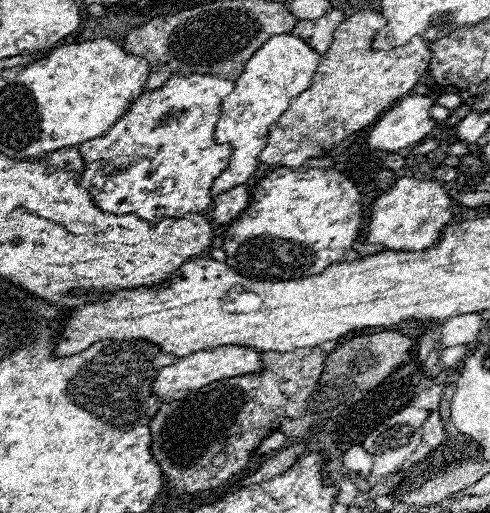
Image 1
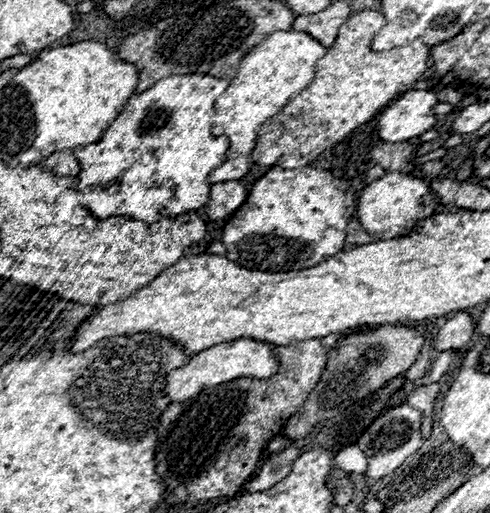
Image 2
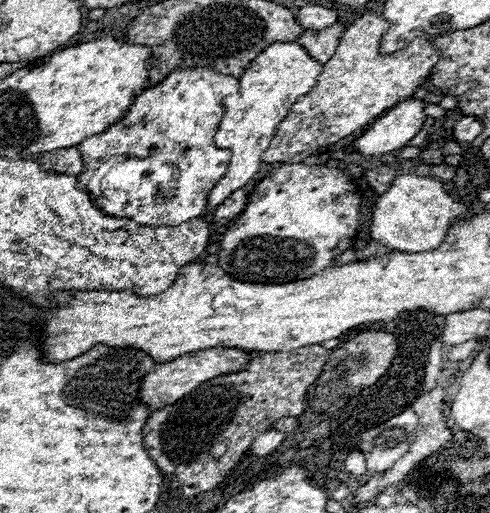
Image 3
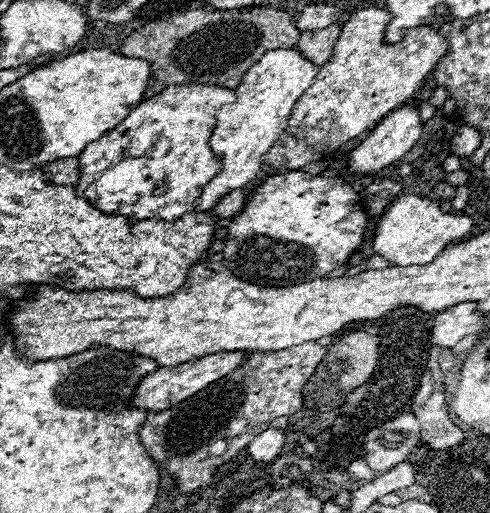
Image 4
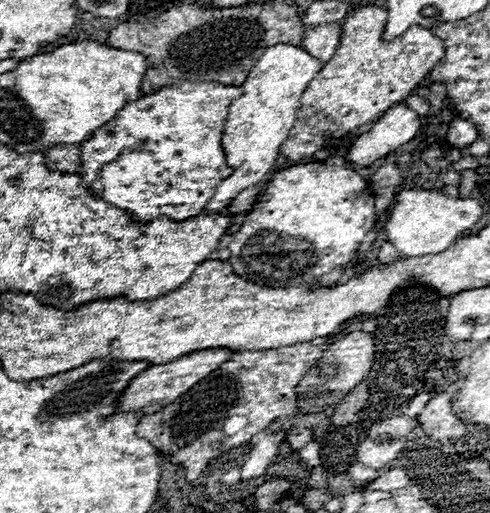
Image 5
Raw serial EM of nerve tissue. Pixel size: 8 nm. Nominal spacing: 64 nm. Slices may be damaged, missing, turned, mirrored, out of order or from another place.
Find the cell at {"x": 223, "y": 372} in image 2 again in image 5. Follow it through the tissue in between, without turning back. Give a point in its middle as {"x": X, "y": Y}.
{"x": 156, "y": 389}

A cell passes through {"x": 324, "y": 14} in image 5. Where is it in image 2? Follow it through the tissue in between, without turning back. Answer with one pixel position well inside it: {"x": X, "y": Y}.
{"x": 309, "y": 2}

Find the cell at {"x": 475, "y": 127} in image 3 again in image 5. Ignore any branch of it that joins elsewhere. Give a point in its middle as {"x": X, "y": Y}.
{"x": 461, "y": 133}

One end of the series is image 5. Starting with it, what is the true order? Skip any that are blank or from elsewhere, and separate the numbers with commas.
5, 4, 3, 1, 2

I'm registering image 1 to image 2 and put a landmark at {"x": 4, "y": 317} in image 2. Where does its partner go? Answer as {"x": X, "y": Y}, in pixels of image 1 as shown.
{"x": 2, "y": 313}

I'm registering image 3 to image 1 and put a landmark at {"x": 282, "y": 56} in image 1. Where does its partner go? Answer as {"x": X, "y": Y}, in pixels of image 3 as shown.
{"x": 284, "y": 60}

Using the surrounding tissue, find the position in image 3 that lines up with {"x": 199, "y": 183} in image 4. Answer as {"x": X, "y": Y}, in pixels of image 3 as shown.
{"x": 205, "y": 188}

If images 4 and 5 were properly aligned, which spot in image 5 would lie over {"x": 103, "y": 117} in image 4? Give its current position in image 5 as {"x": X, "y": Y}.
{"x": 100, "y": 107}

